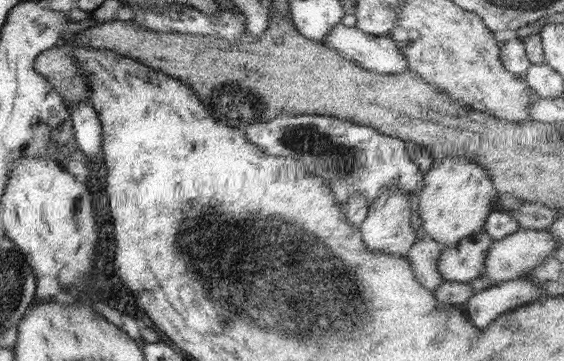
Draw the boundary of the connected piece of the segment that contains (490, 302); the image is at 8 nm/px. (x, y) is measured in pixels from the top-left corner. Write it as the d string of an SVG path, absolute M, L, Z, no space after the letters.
M522 276L518 280L500 282L496 286L478 291L461 307L477 327L484 328L500 314L514 310L518 306L541 301L540 297L540 284Z

